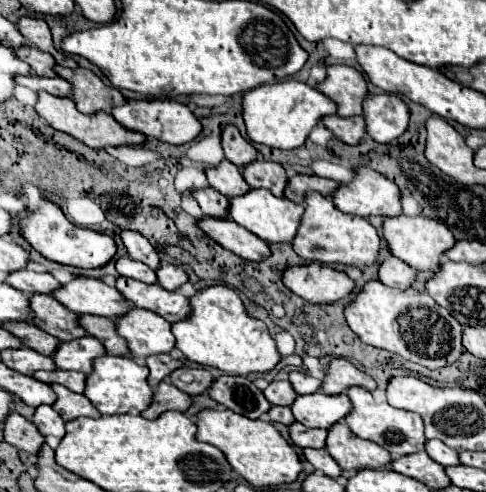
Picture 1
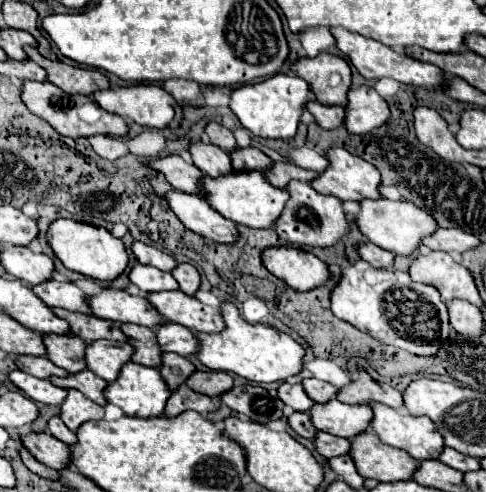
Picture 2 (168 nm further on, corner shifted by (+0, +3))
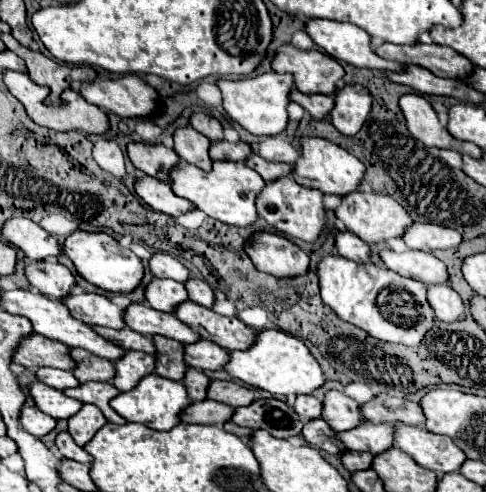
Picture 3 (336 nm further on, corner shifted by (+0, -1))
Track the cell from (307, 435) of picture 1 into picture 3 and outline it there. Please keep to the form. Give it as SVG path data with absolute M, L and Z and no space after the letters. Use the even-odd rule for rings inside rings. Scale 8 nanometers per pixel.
M344 452L342 456L342 464L350 470L350 472L358 472L358 470L368 470L372 466L372 454L370 452Z

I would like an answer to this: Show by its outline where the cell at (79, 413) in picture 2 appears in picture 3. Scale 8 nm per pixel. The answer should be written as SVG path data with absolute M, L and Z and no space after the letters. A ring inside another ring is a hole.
M84 404L82 410L68 420L68 432L76 440L76 444L84 446L92 436L98 432L100 426L104 426L108 420L94 404Z

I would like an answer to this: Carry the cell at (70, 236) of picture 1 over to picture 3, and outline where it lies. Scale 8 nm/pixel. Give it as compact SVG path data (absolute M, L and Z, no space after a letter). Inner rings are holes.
M78 230L70 234L64 242L64 252L74 262L78 274L92 282L94 286L112 292L112 294L128 294L132 292L144 278L144 266L142 260L128 248L120 246L118 240L104 232L84 232Z

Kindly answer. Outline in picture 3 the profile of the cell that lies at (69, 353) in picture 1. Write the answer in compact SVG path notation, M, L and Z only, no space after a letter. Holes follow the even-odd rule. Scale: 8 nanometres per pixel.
M128 350L124 358L120 358L120 360L114 362L114 366L116 366L116 378L112 380L112 384L120 392L128 392L144 376L148 376L148 374L154 372L154 368L156 368L156 356Z

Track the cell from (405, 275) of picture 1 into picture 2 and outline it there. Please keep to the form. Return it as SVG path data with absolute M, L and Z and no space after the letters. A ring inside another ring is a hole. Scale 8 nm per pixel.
M372 242L370 244L364 244L358 248L360 252L360 258L366 260L368 264L372 264L374 268L384 268L384 270L394 270L394 254L392 252L386 252L378 246L374 246Z

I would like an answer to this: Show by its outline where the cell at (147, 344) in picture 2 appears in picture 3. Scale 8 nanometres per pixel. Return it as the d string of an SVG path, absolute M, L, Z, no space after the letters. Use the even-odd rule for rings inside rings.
M154 336L154 344L158 348L156 374L170 380L182 380L184 370L188 370L188 366L184 364L184 344L164 336Z

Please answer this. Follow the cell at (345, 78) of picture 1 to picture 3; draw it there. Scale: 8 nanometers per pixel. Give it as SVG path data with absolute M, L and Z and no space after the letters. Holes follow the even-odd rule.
M284 44L276 50L272 68L278 74L292 74L294 84L306 94L334 94L344 68L328 54L318 50L300 50Z

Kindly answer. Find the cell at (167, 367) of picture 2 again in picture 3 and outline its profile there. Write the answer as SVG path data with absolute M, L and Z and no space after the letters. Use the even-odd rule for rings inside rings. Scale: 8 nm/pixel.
M188 368L186 376L184 376L184 386L188 390L188 396L192 402L200 402L206 398L206 390L208 390L208 384L210 384L210 378L200 372L200 370L194 370L194 368Z

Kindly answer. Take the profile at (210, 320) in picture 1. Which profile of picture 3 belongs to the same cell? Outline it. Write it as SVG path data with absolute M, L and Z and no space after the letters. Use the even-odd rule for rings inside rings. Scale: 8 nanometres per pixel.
M264 330L256 336L256 344L250 346L248 350L230 352L230 362L226 364L226 372L232 378L238 378L248 386L266 390L274 396L312 394L326 382L320 364L310 354L306 344L300 338L286 334L282 330Z

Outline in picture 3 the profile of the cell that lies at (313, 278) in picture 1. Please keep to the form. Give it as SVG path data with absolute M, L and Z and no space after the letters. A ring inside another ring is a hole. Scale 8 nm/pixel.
M256 232L256 236L252 236L248 242L246 252L260 272L272 274L276 278L300 276L310 264L310 258L302 248L282 234L272 232Z

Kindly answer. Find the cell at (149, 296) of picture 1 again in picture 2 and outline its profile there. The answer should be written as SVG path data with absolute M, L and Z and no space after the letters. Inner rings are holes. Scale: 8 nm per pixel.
M180 290L170 292L152 292L146 300L168 320L190 328L192 332L220 332L224 322L218 308L198 302L194 296L188 296Z

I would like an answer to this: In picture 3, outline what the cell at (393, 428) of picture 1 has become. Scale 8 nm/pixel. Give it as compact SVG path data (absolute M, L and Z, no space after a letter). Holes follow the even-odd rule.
M394 424L394 428L394 448L400 448L408 456L412 456L416 464L434 470L440 476L448 472L458 472L460 464L464 464L466 460L466 454L448 436L438 436L428 432L426 428L408 424Z

